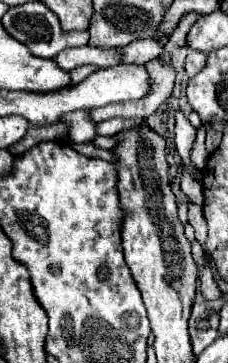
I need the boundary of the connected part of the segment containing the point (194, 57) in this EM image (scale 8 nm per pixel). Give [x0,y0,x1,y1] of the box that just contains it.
[186,50,206,76]

